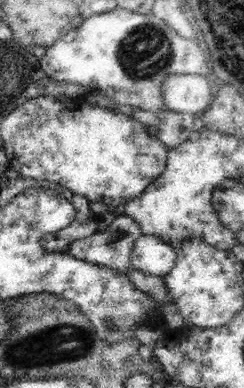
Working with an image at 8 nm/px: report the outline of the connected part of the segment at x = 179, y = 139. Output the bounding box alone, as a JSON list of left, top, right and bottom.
[158,112,195,149]

